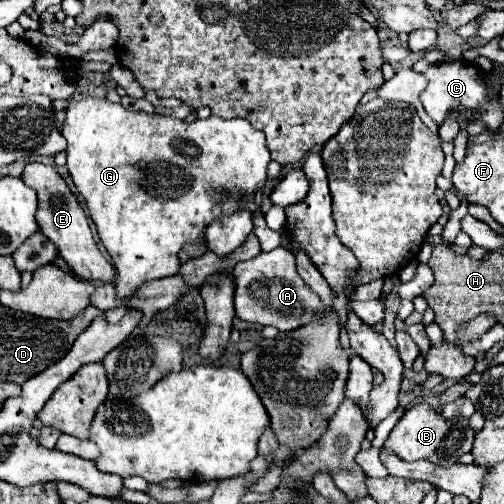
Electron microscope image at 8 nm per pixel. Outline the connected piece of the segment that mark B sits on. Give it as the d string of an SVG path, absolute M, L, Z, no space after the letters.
M421 402L401 416L401 420L391 430L385 448L397 452L397 456L401 456L403 460L429 460L441 466L451 466L459 460L459 456L471 452L473 438L475 430L469 426L469 418L455 416L449 420L439 414L431 404Z

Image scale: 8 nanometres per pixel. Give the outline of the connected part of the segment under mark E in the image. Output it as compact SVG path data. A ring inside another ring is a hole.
M29 162L23 170L21 180L31 186L37 192L39 208L37 208L37 224L39 230L55 244L57 254L67 262L67 266L81 278L89 282L113 282L115 280L115 268L97 248L97 242L93 240L87 216L83 208L79 206L75 194L69 190L65 180L59 176L55 166L45 166L39 162Z

